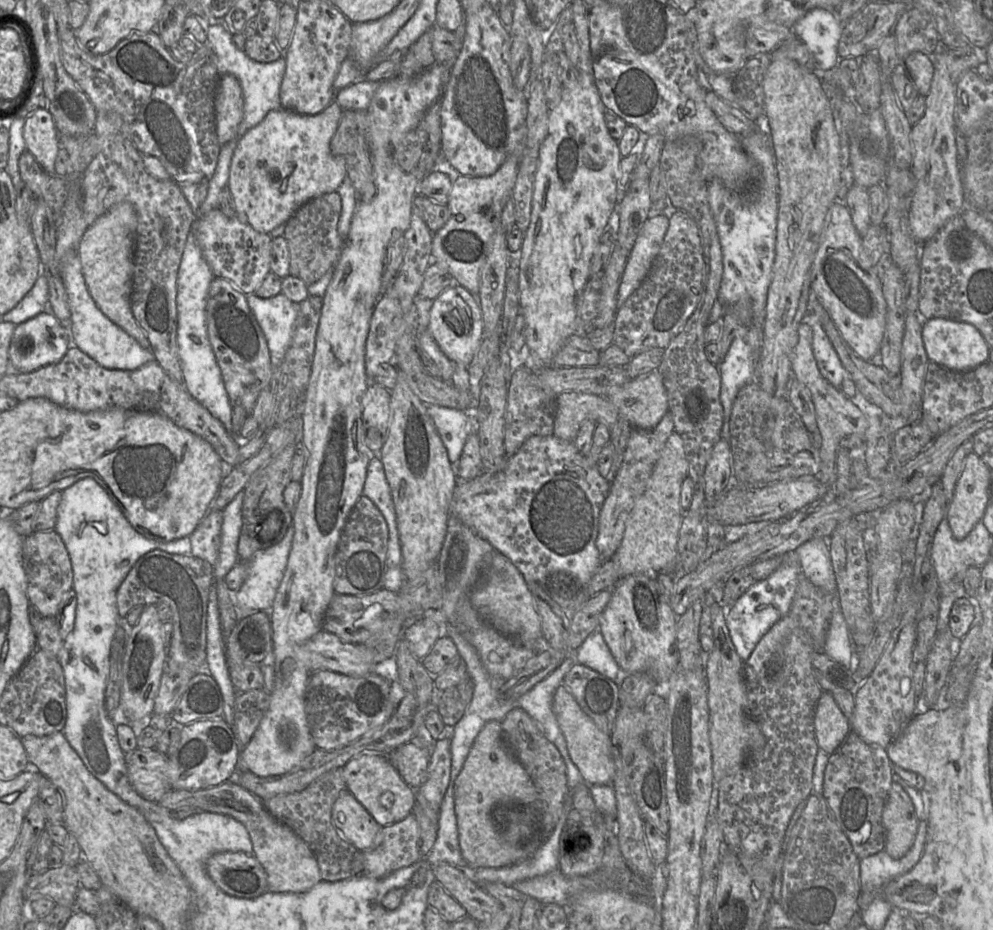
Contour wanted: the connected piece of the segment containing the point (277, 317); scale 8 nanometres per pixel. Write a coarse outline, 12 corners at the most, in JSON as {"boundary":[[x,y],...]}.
{"boundary":[[246,295],[273,371],[292,338],[298,304]]}

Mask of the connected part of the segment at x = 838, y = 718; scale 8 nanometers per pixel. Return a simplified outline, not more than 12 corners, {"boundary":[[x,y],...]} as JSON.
{"boundary":[[830,692],[816,704],[814,731],[829,755],[851,731],[849,720]]}

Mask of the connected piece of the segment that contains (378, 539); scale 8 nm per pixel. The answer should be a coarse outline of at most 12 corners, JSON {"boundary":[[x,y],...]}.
{"boundary":[[361,495],[341,531],[333,590],[383,589],[388,527]]}

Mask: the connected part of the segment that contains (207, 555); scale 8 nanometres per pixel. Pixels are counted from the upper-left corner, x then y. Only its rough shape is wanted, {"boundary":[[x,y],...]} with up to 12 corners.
{"boundary":[[210,510],[189,536],[191,555],[214,565],[223,510]]}

